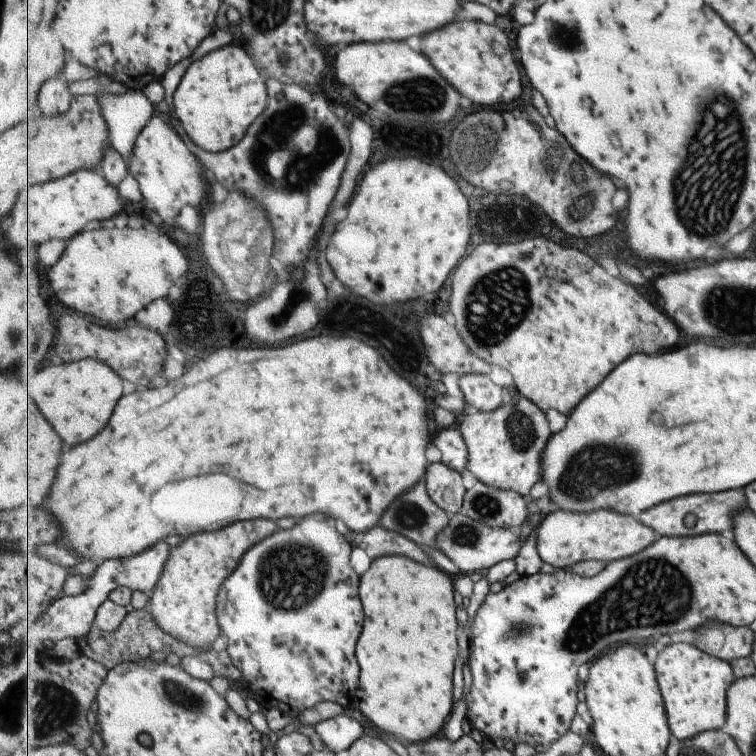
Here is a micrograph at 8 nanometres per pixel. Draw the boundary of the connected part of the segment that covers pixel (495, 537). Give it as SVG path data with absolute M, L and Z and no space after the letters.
M465 512L450 517L448 525L438 534L436 544L438 550L447 556L457 566L457 571L463 575L472 572L483 574L501 560L514 559L521 544L519 544L517 529L491 528L481 521L476 521Z

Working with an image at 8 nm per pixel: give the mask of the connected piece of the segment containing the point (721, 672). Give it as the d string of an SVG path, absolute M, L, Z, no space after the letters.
M675 639L656 654L657 678L664 696L672 735L679 741L721 729L728 716L728 690L736 679L729 661L711 656L689 639Z

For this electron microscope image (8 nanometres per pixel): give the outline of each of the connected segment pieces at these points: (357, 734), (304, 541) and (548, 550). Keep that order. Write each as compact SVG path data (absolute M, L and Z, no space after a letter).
M344 713L319 721L314 728L325 747L333 753L350 749L365 735L363 726Z
M307 516L294 527L281 529L253 546L220 588L216 607L222 634L227 634L232 662L262 710L277 707L284 713L297 715L323 700L336 702L345 709L355 700L361 674L356 646L365 611L359 598L362 577L352 565L353 551L353 545L339 532L333 516Z
M558 509L549 512L538 528L536 550L543 562L557 569L575 567L577 563L590 560L613 561L636 555L659 538L656 530L643 524L636 517L617 511L601 509L589 513L574 513Z

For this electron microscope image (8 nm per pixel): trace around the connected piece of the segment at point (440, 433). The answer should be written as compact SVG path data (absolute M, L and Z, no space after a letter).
M457 426L436 430L433 444L442 454L441 462L459 472L463 472L465 468L468 470L470 452Z

